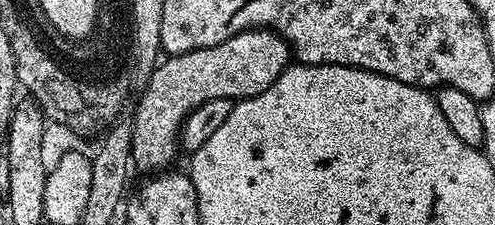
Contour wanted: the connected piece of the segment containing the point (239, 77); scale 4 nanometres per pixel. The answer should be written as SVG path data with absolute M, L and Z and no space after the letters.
M256 28L254 30L243 30L237 36L225 40L216 46L201 48L193 52L184 54L172 54L164 57L156 66L149 84L143 89L143 93L138 95L133 111L133 142L131 144L131 161L134 169L147 170L143 172L163 172L168 169L167 166L175 158L175 153L180 153L179 135L181 127L187 118L205 100L214 98L230 98L232 100L242 100L252 98L255 94L265 92L277 76L286 70L292 61L293 55L291 47L287 41L274 30L266 28Z

